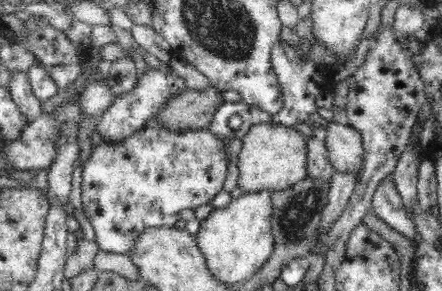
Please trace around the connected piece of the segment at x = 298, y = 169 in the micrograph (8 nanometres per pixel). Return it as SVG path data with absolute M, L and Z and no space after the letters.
M260 123L249 128L238 154L238 186L243 193L284 190L307 177L306 137L294 127Z

